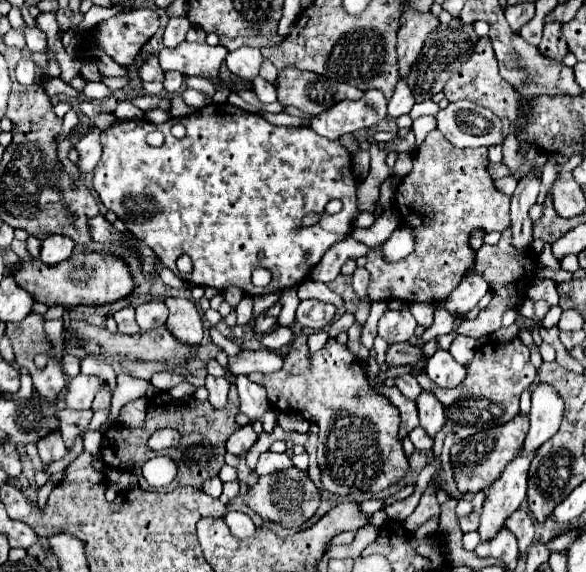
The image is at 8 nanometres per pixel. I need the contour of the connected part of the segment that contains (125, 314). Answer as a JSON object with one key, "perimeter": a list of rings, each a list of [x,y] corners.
{"perimeter":[[[124,307],[124,309],[118,309],[114,313],[114,319],[118,323],[118,333],[122,335],[130,335],[130,333],[138,333],[140,327],[134,319],[134,307]]]}

